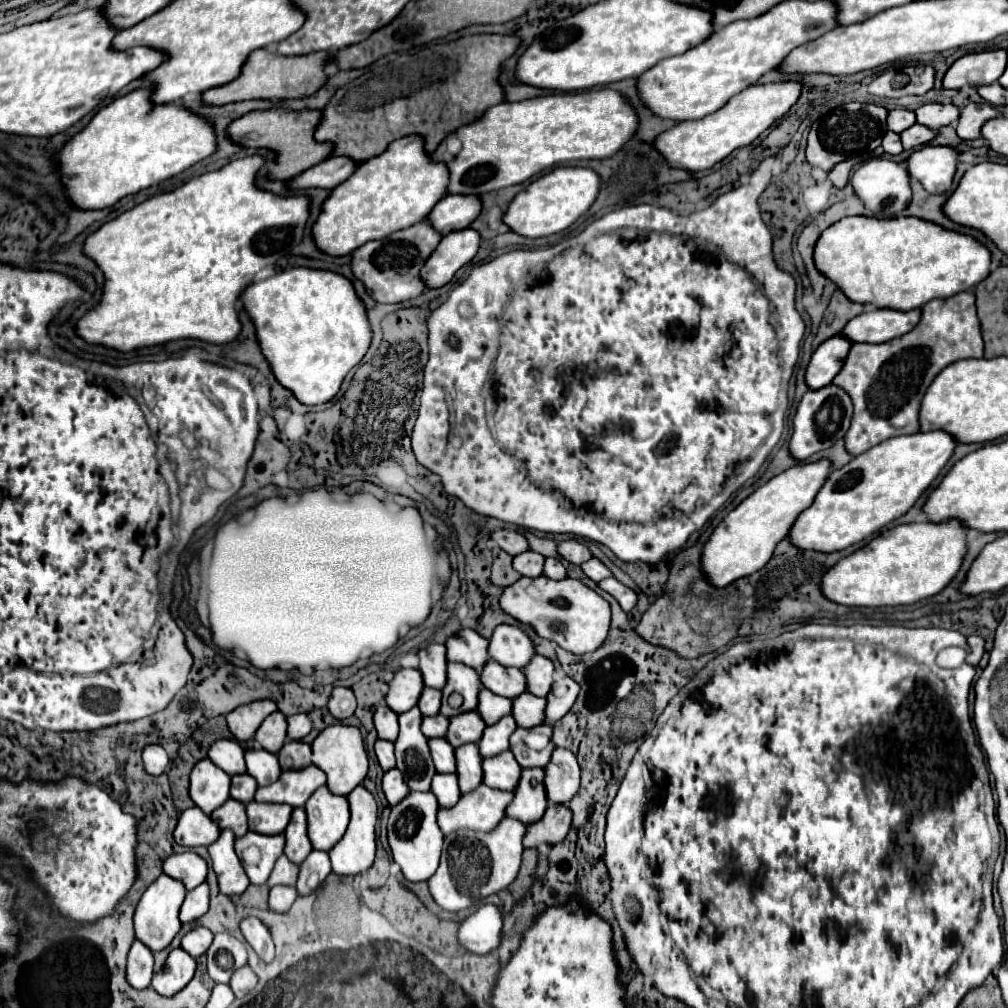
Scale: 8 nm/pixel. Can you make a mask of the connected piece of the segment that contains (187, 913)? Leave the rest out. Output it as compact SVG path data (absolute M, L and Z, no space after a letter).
M201 883L197 889L189 891L181 907L181 923L191 923L209 911L209 883Z

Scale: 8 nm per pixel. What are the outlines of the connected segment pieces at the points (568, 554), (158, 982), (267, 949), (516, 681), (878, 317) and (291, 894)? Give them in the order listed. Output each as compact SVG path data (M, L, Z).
M575 539L559 543L559 553L569 563L577 563L577 565L581 565L581 563L585 563L585 561L589 561L593 557L591 551L587 549L587 545L583 545L583 543L575 541Z
M173 949L167 957L165 967L153 977L153 989L165 997L171 997L193 979L195 969L197 963L193 957L189 957L189 953L183 949Z
M245 917L241 921L241 933L245 935L247 943L255 949L255 953L265 961L271 963L275 959L275 945L269 929L257 917Z
M489 659L489 663L479 671L483 687L493 691L495 695L501 697L519 697L521 693L527 691L527 681L525 673L515 667L503 667L497 661Z
M873 309L853 317L841 331L853 343L885 343L909 333L921 319L921 309L909 313L897 309Z
M283 885L271 887L271 893L269 893L269 909L275 911L275 913L285 913L285 911L291 909L291 905L293 905L295 899L297 899L297 889L283 887Z

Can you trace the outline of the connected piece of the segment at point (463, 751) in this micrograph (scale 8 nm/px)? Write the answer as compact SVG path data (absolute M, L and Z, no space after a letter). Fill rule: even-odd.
M475 743L461 745L455 749L457 757L457 775L459 775L459 789L463 793L471 793L483 783L483 773L481 773L481 753Z

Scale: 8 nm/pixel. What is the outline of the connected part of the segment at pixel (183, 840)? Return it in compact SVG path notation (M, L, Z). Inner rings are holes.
M191 807L179 815L179 823L175 829L175 841L185 847L209 847L219 837L217 823L205 815L201 809Z

